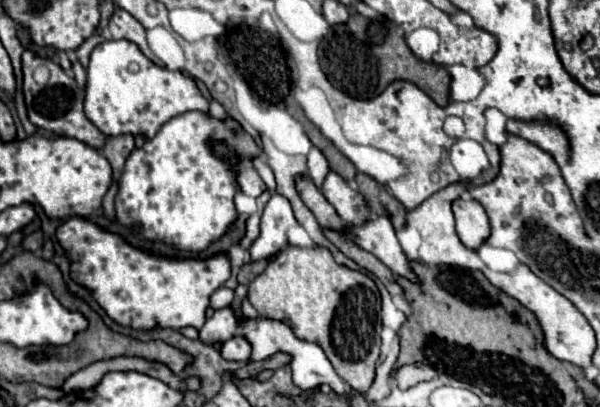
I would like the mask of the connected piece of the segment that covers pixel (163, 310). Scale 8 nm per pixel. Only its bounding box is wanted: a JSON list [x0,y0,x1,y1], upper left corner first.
[56,216,230,328]

